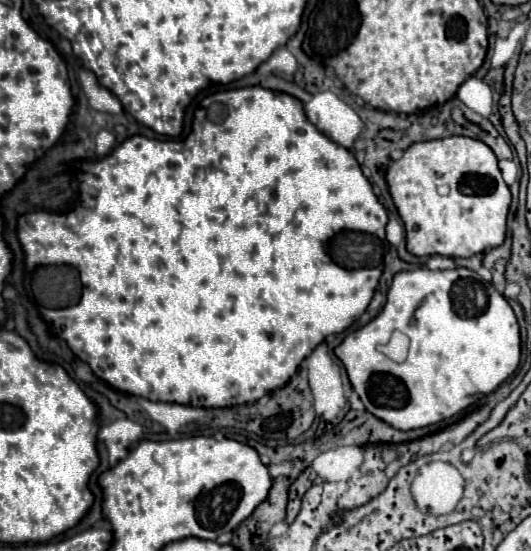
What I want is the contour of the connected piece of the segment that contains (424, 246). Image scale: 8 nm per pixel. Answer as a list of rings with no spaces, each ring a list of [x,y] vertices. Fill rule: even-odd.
[[[451,135],[445,139],[413,143],[399,161],[391,163],[387,171],[387,183],[407,231],[407,249],[417,257],[425,255],[471,257],[483,253],[489,247],[497,247],[505,241],[511,191],[501,177],[495,153],[491,151],[489,145],[485,145],[479,139]]]

